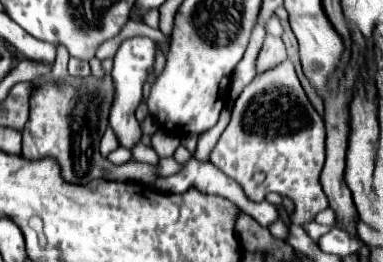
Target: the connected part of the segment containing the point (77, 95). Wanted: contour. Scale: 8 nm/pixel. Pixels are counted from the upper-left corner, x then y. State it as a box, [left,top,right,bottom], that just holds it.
[23,60,157,186]

